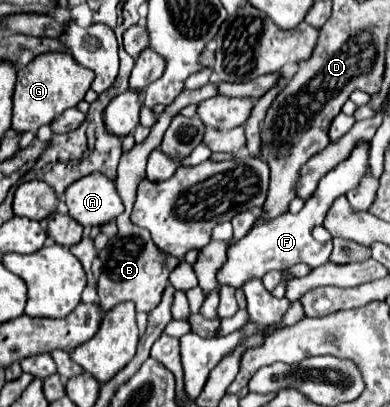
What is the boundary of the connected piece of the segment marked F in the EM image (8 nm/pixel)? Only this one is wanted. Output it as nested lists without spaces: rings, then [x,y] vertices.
[[[361,140],[359,144],[355,144],[351,154],[319,180],[319,186],[315,188],[311,198],[305,200],[305,206],[303,206],[303,210],[299,214],[287,212],[283,216],[277,216],[275,220],[261,222],[247,236],[243,236],[239,242],[231,244],[229,250],[227,250],[227,262],[223,264],[223,268],[217,274],[219,286],[221,284],[231,284],[235,288],[241,288],[247,280],[251,280],[255,276],[263,276],[269,270],[285,270],[285,268],[289,268],[289,266],[293,266],[297,262],[305,262],[311,268],[329,262],[331,242],[319,244],[311,236],[313,228],[323,224],[331,204],[339,196],[343,196],[349,190],[359,186],[359,182],[363,180],[363,176],[367,174],[367,168],[369,168],[369,148],[371,148],[371,144],[367,140]]]

